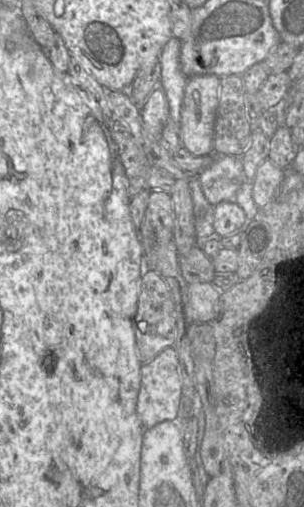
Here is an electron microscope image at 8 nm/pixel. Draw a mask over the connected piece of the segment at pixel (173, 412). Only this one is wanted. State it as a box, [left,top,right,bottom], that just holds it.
[136,347,181,429]

